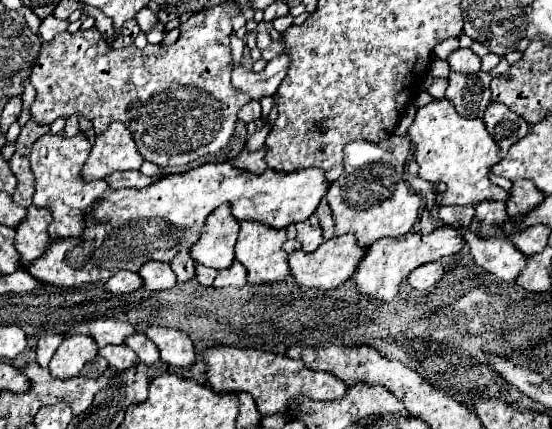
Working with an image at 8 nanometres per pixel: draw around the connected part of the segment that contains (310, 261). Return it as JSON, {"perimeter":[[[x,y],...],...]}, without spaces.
{"perimeter":[[[344,234],[344,236],[334,236],[334,238],[326,240],[312,254],[306,254],[304,250],[296,250],[290,254],[288,262],[290,262],[290,270],[296,276],[296,282],[300,286],[304,286],[304,288],[336,288],[352,278],[352,274],[356,272],[356,266],[360,264],[360,258],[364,258],[364,250],[366,248],[362,248],[352,234]]]}

